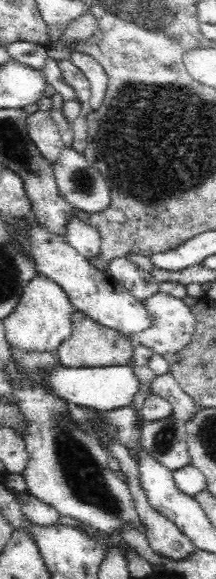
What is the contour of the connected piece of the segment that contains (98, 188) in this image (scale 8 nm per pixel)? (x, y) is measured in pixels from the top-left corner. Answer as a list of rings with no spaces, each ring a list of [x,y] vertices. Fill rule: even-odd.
[[[72,147],[62,149],[58,160],[51,165],[59,193],[70,206],[86,214],[100,212],[108,206],[110,191],[106,181],[83,153]]]

